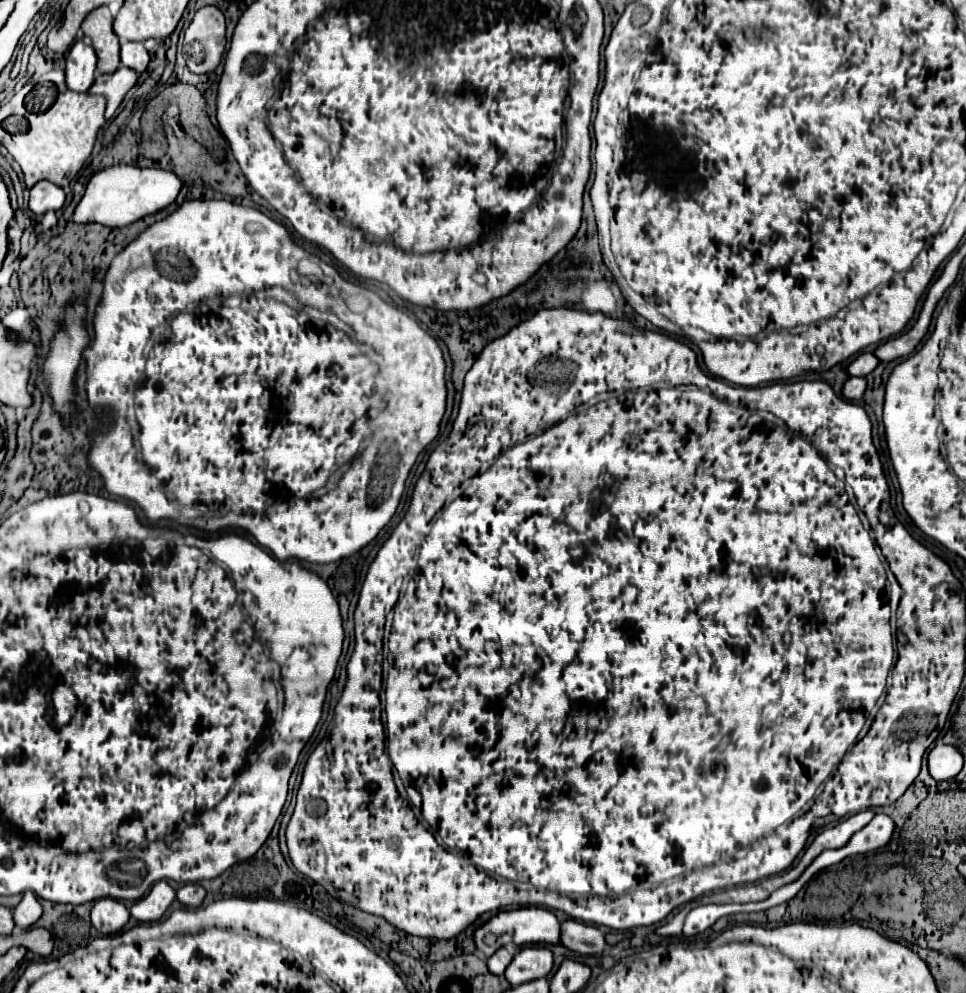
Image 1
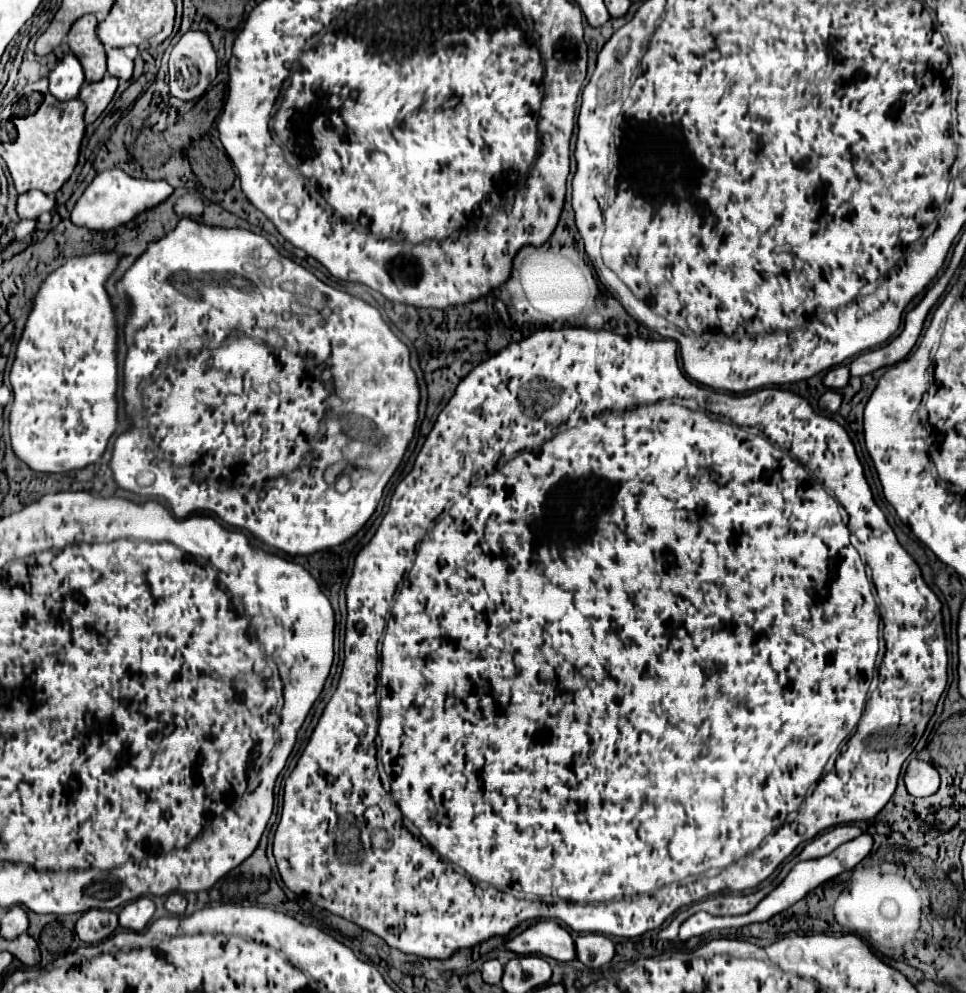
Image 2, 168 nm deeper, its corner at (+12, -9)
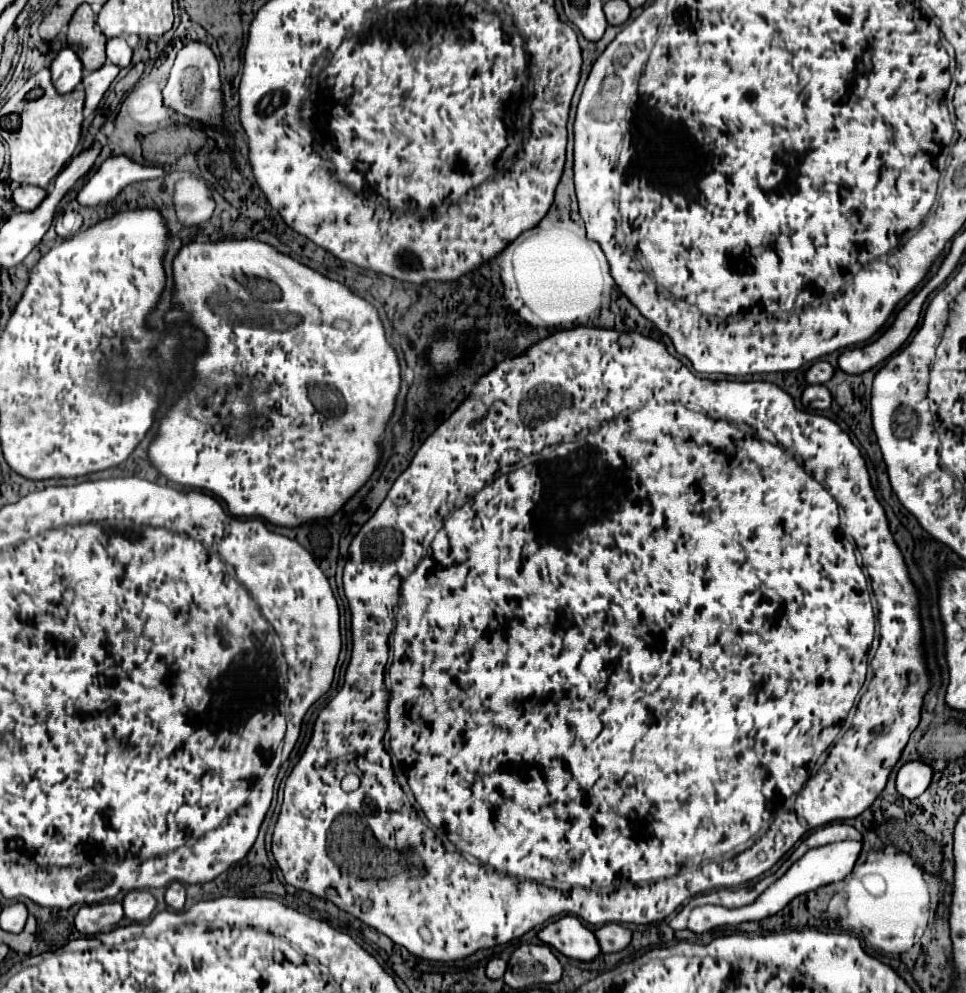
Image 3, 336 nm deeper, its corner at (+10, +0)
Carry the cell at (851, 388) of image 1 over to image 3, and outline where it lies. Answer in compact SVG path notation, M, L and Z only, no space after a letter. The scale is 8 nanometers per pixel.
M807 386L801 402L811 410L827 410L831 406L831 392L827 386Z

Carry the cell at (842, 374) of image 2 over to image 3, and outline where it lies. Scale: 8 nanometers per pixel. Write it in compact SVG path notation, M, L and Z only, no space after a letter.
M815 362L809 370L807 370L807 374L805 374L805 378L807 378L807 382L809 384L825 384L825 382L829 382L831 378L833 378L833 366L829 364L829 362Z

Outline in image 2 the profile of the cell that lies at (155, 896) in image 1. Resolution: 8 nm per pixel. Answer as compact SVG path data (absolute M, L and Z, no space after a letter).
M141 897L119 911L119 925L131 931L143 931L155 913L155 903L149 897Z

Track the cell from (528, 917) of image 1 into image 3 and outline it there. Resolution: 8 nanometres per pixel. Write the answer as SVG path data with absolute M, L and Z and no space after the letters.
M563 916L539 930L539 940L559 950L563 956L589 962L599 954L599 946L589 928L575 916Z

